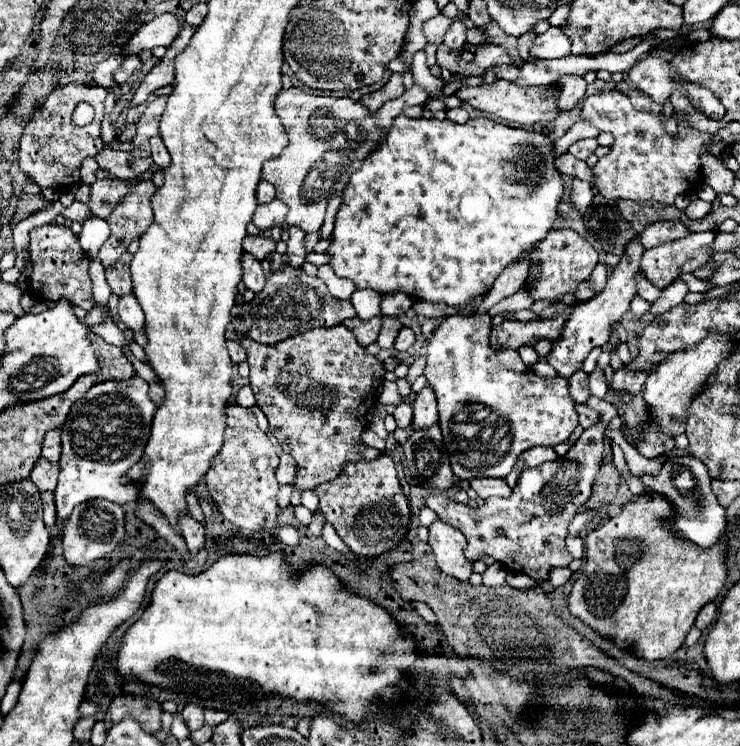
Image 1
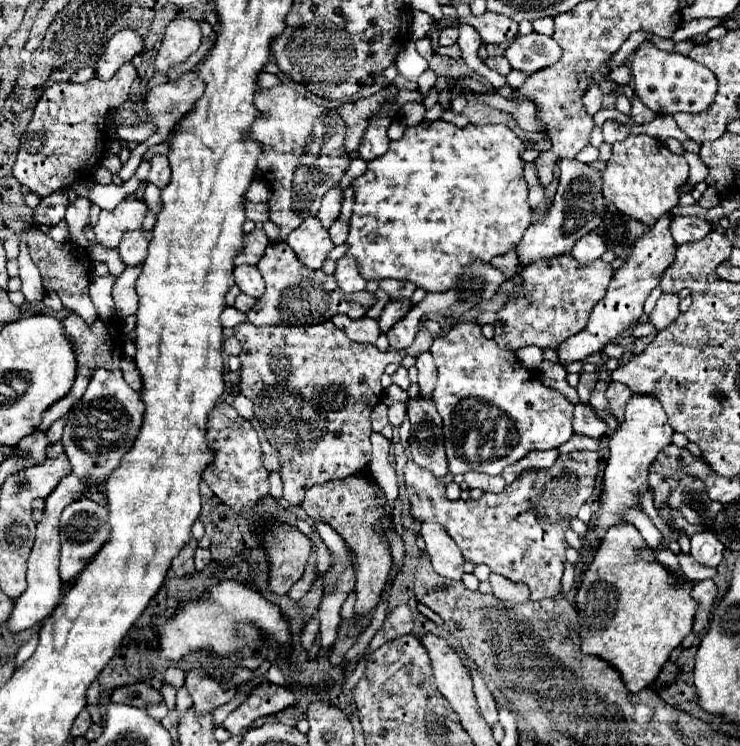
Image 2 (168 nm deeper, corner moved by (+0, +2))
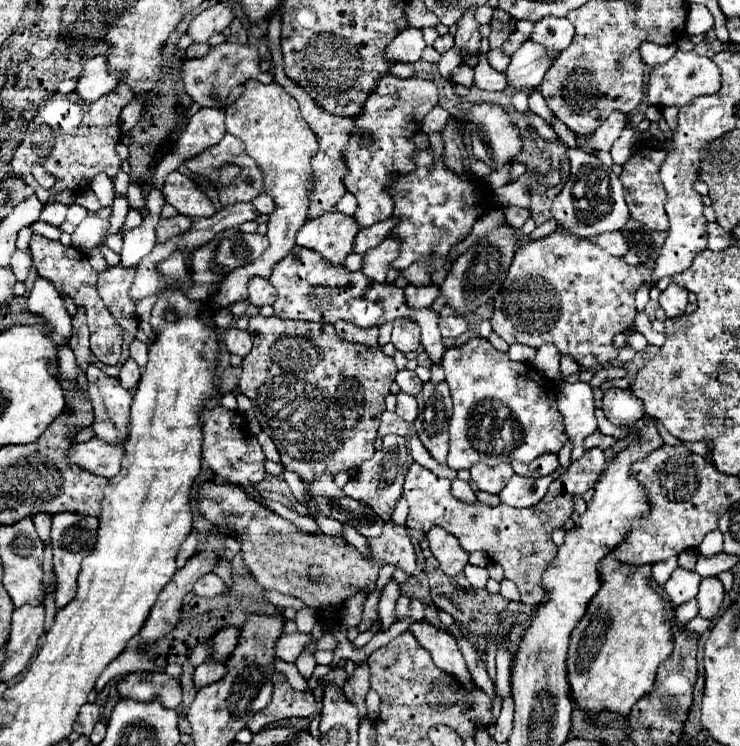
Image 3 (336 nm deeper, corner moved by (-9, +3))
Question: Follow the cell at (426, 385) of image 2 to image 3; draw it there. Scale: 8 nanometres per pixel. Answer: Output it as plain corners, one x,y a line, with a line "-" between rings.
294,247
272,271
270,283
278,291
274,309
280,319
302,319
316,323
334,323
338,319
352,321
360,327
380,327
394,319
412,319
420,325
422,345
432,363
442,361
444,345
438,331
438,313
432,309
410,309
406,305
404,289
394,283
370,281
362,271
348,271
342,265
330,265
320,253
306,247

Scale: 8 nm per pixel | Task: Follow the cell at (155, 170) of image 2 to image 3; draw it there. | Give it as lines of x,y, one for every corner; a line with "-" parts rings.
174,171
166,177
164,183
164,195
166,201
180,213
180,215
188,215
188,217
212,217
216,213
214,205
210,203
210,199
206,197
206,193
202,193
192,179
188,179
186,175
182,175
180,171

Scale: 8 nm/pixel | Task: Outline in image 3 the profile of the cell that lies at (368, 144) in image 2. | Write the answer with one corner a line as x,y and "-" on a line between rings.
382,77
376,89
366,99
362,113
354,121
354,129
350,133
350,141
346,149
342,149
342,159
346,159
348,173
344,175
344,187
358,199
356,221
360,227
370,227
378,221
384,221
394,211
394,203
390,201
390,193
386,191
386,181
382,171
388,171
388,189
394,177
402,173
412,173
412,153
416,145
412,137
420,131
422,119
436,107
438,103
438,89
432,81
410,77

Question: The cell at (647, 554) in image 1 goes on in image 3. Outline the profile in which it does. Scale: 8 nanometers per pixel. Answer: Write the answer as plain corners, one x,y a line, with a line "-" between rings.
606,555
598,567
602,587
590,601
584,617
572,631
566,669
570,693
592,719
602,711
626,717
634,703
650,691
656,669
672,653
672,605
662,601
648,585
650,565
626,565

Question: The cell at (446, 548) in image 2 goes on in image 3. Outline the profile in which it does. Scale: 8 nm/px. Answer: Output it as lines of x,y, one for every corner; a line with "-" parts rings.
432,527
426,533
426,537
430,543
432,555
440,563
440,569
446,575
458,575
468,563
468,553
460,547
460,543
450,533
446,533
442,527

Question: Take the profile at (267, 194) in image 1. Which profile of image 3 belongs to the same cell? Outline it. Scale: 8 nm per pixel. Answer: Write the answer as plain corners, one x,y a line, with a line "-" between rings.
262,193
262,195
258,195
254,201
252,201
252,205
258,209
258,213
262,213
262,215
270,215
272,211
274,211
274,201
266,195
266,193

